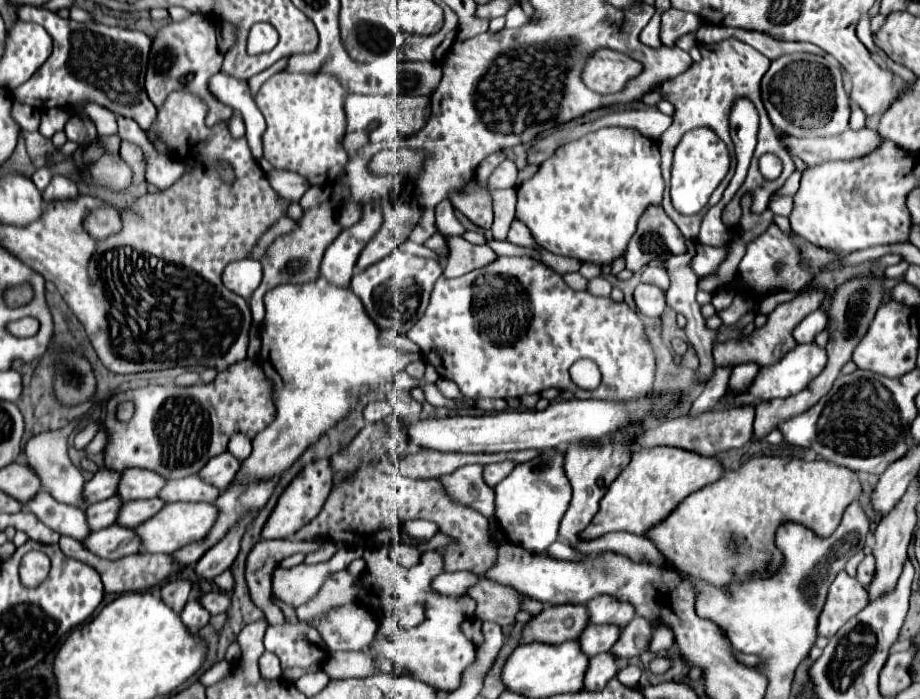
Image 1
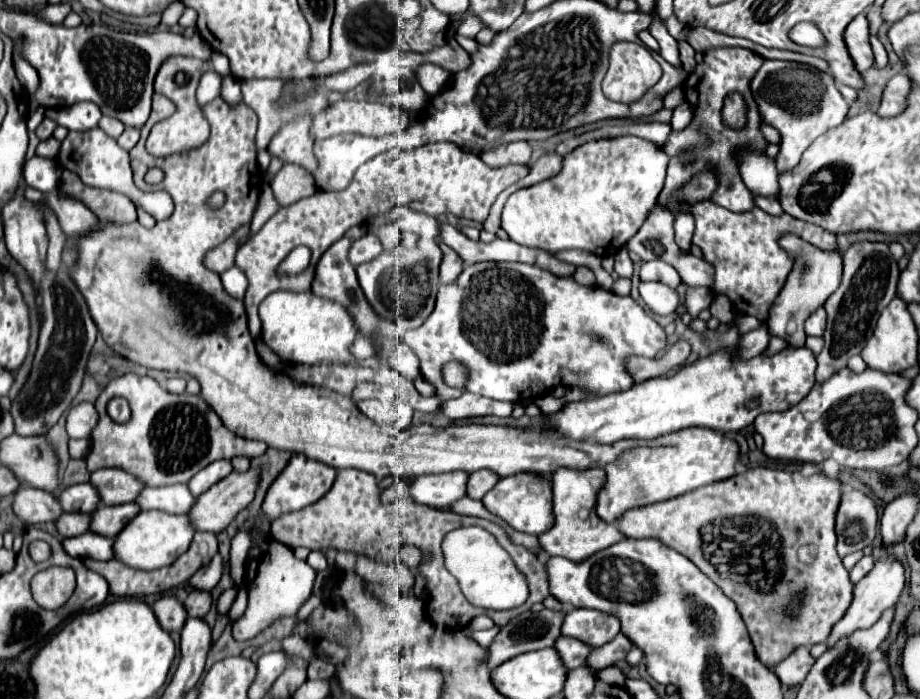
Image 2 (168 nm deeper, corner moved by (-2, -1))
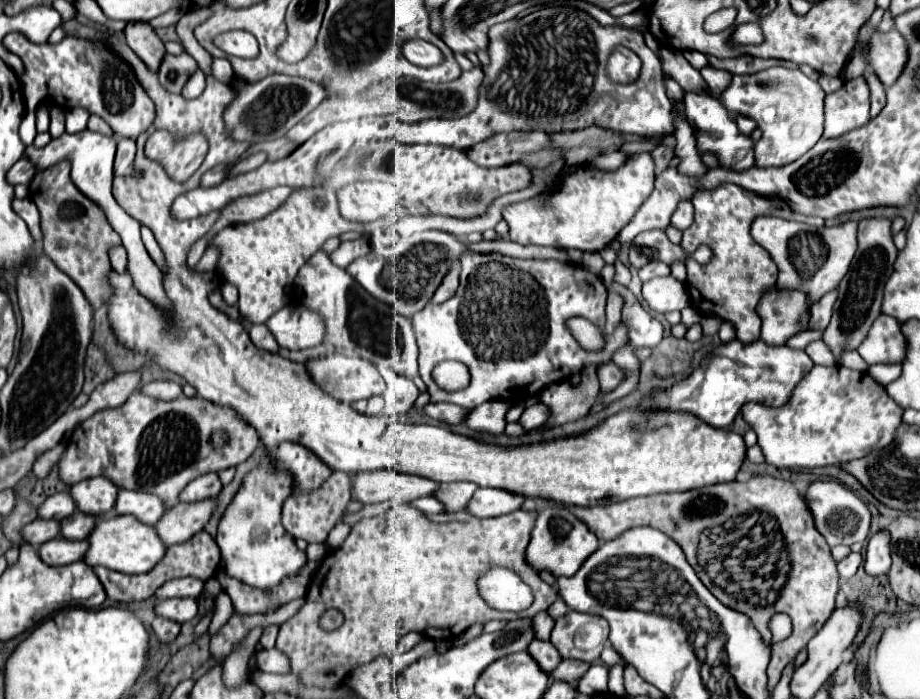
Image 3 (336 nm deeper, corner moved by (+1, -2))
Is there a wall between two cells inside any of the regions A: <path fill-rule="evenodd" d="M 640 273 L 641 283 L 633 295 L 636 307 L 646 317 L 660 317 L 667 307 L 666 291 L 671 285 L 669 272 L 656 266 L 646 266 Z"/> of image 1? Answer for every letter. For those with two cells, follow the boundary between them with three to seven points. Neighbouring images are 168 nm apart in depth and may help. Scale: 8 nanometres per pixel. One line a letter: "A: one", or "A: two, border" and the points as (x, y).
A: two, border (641, 283), (654, 284), (665, 292)

